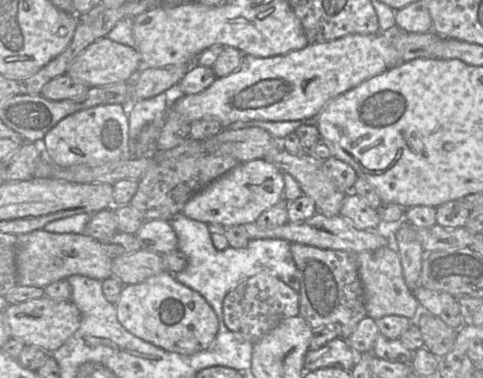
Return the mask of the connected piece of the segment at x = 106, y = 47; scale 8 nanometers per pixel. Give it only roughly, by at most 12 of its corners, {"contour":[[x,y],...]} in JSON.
{"contour":[[103,37],[67,74],[89,88],[130,82],[142,68],[136,47]]}

